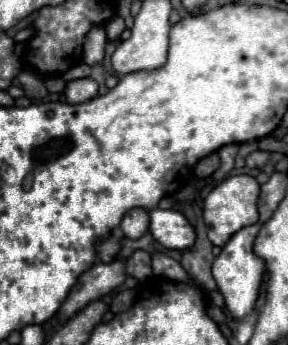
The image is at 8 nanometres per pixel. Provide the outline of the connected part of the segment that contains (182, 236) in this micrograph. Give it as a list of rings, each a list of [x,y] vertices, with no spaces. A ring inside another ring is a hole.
[[[152,209],[150,233],[166,249],[188,249],[196,241],[192,225],[180,211],[174,209]]]

